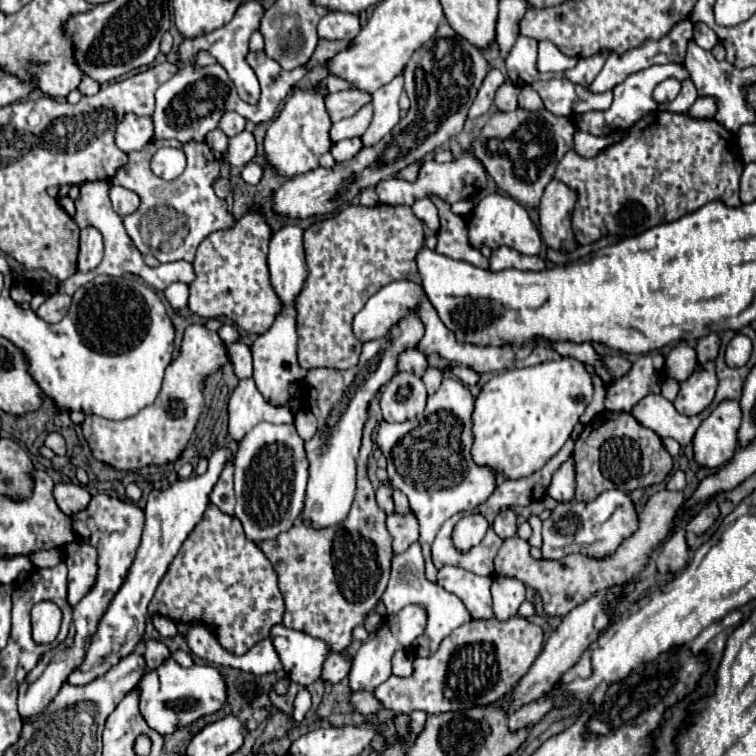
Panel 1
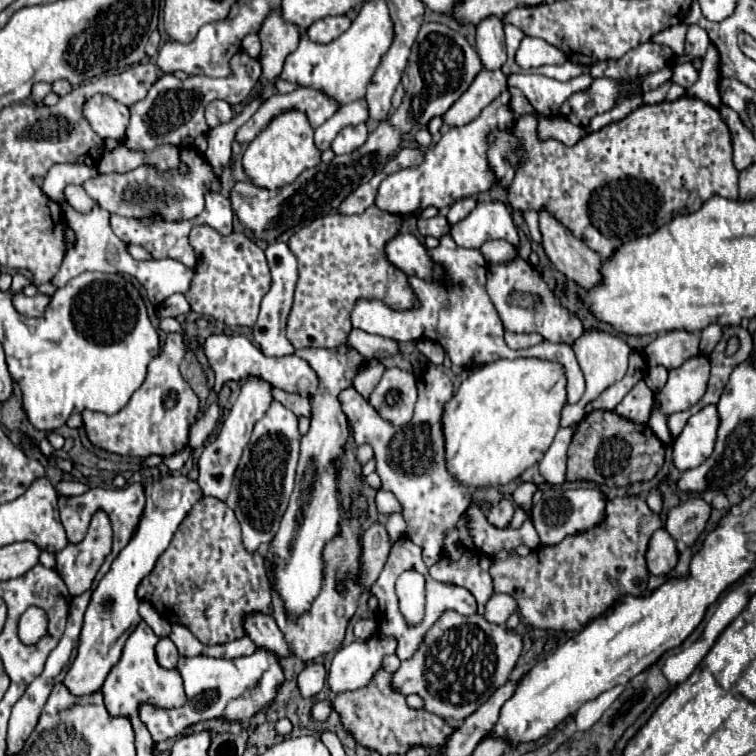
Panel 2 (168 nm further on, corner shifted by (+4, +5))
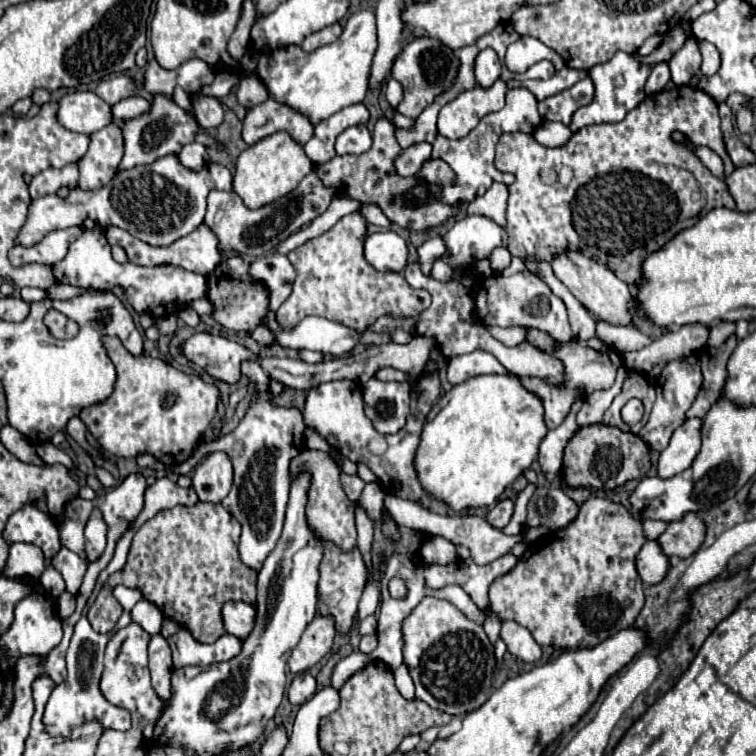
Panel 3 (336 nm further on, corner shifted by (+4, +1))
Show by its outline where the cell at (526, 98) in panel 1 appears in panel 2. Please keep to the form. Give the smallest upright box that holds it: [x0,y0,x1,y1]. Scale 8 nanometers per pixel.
[508,97,738,259]

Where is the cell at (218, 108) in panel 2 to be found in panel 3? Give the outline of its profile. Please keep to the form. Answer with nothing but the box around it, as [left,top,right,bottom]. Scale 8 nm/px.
[194,97,224,129]

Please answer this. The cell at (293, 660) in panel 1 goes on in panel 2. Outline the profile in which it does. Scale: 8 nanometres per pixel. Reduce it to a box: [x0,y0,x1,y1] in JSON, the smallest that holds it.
[244,613,290,657]

